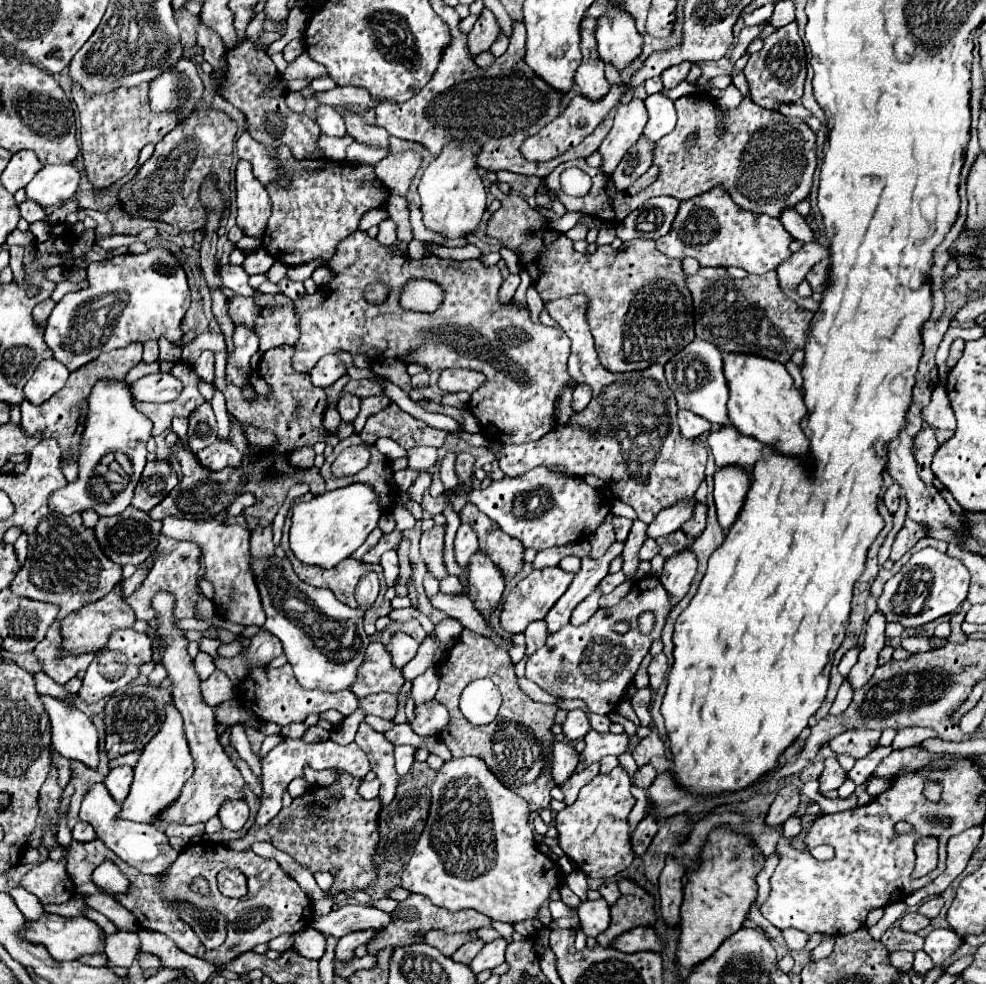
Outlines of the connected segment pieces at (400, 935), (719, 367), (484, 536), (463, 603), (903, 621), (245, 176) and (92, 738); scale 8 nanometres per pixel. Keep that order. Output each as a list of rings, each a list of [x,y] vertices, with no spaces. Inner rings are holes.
[[[409,894],[409,898],[399,902],[397,908],[391,912],[391,922],[385,926],[385,930],[381,930],[377,934],[377,938],[373,938],[373,942],[367,944],[367,954],[377,954],[385,946],[399,948],[399,946],[419,944],[419,942],[423,942],[423,938],[429,930],[443,930],[447,934],[455,934],[455,932],[479,930],[483,926],[491,926],[491,920],[475,910],[461,910],[461,914],[453,914],[449,910],[441,910],[441,908],[433,906],[433,902],[429,902],[429,898],[425,898],[425,896]]]
[[[693,340],[665,364],[665,376],[669,388],[677,398],[679,408],[691,410],[693,414],[709,420],[719,428],[729,424],[729,410],[727,410],[729,386],[723,374],[723,354],[721,350],[717,350],[717,346],[703,340]]]
[[[467,504],[461,510],[461,522],[473,522],[479,536],[479,548],[485,550],[491,560],[501,568],[503,576],[515,576],[523,568],[523,546],[511,536],[505,536],[501,528],[485,516],[477,506]]]
[[[437,592],[437,594],[433,594],[429,600],[431,600],[431,604],[433,604],[437,610],[443,610],[447,616],[459,620],[459,622],[463,624],[463,628],[471,628],[471,630],[475,630],[475,632],[479,632],[479,634],[491,638],[495,644],[505,646],[507,650],[513,646],[511,640],[503,640],[503,638],[495,636],[495,634],[487,628],[485,618],[481,616],[481,612],[475,610],[475,606],[473,606],[473,602],[469,600],[467,594],[443,594],[443,592]]]
[[[923,548],[911,556],[911,560],[885,584],[883,594],[877,600],[877,610],[887,622],[899,622],[903,628],[919,628],[941,616],[953,614],[967,598],[969,572],[961,562],[949,558],[935,548]],[[929,570],[929,582],[927,582]]]
[[[247,160],[237,164],[237,226],[243,234],[262,238],[271,214],[271,198],[265,186],[257,184]]]
[[[41,696],[53,726],[53,746],[69,760],[83,762],[87,768],[99,766],[99,734],[91,720],[61,700]]]

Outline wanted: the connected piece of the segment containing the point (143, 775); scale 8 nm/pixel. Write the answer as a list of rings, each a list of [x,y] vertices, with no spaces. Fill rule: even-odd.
[[[167,706],[167,718],[165,718],[161,730],[145,746],[145,750],[133,770],[135,770],[135,778],[131,784],[131,792],[125,798],[125,802],[121,804],[121,812],[117,814],[117,818],[153,824],[155,818],[181,796],[183,784],[193,774],[193,758],[189,752],[189,744],[185,740],[181,714],[177,714],[175,706]]]

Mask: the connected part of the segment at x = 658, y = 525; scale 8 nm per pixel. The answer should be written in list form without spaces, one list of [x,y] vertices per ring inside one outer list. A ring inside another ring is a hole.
[[[687,498],[687,500],[679,500],[671,508],[661,510],[657,514],[655,522],[647,526],[647,536],[649,538],[659,538],[659,536],[667,536],[667,534],[679,530],[693,516],[695,504],[697,504],[695,498]]]

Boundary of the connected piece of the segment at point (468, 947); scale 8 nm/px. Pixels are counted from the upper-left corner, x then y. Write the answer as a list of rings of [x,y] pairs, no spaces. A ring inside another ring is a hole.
[[[475,940],[475,942],[469,942],[465,946],[461,946],[451,958],[455,962],[465,962],[465,960],[473,960],[477,956],[477,952],[483,948],[483,942],[481,940]]]

